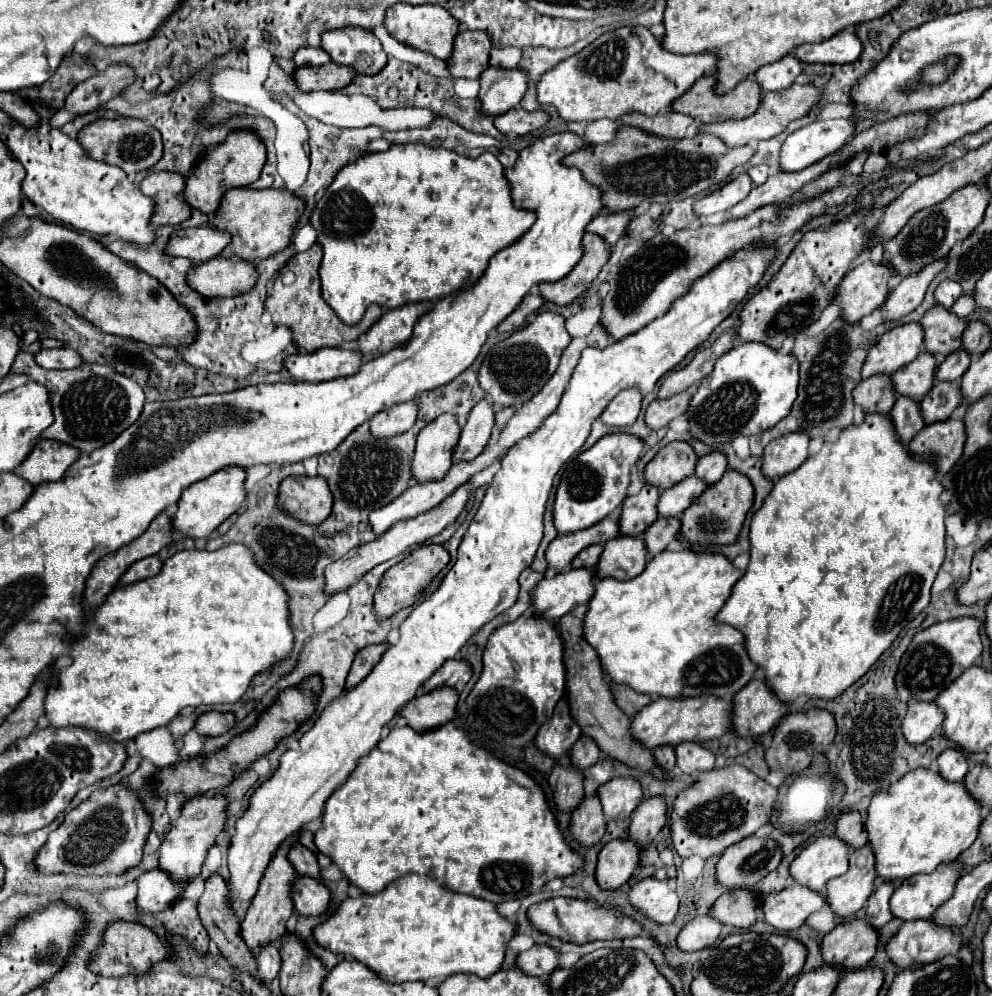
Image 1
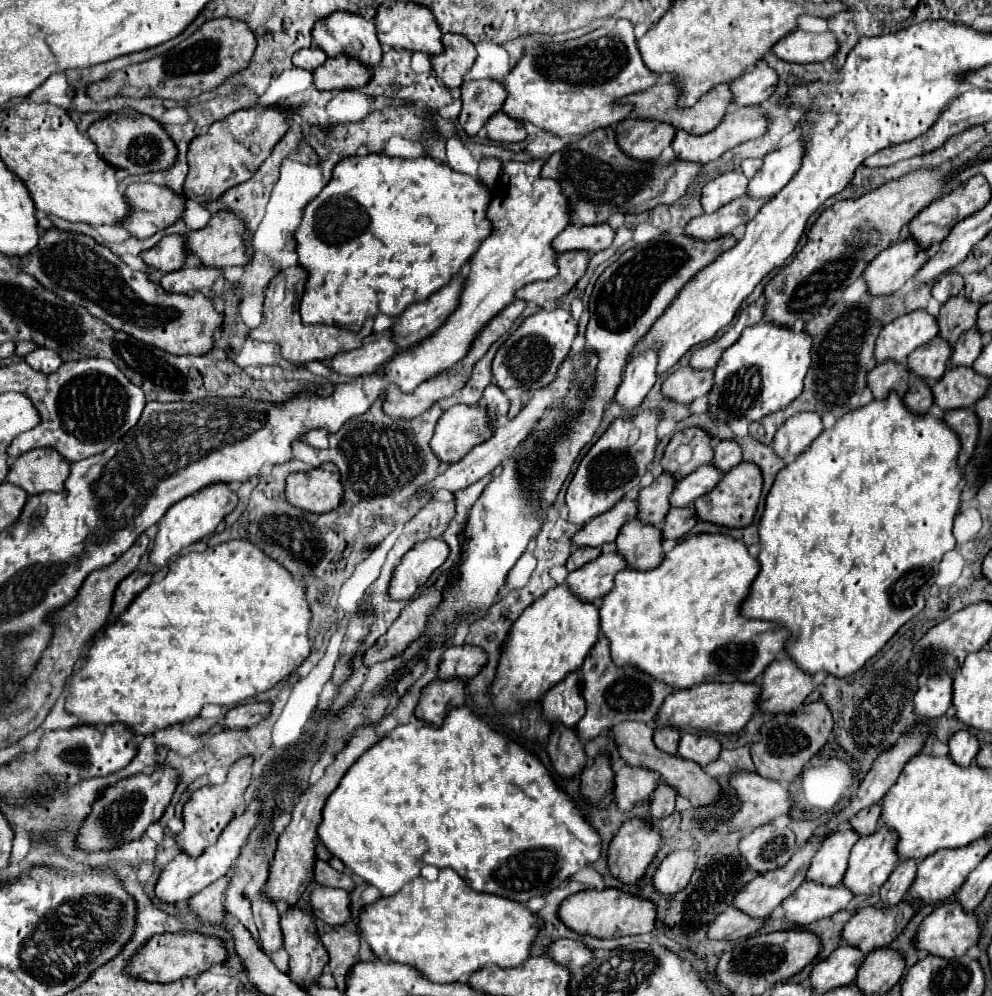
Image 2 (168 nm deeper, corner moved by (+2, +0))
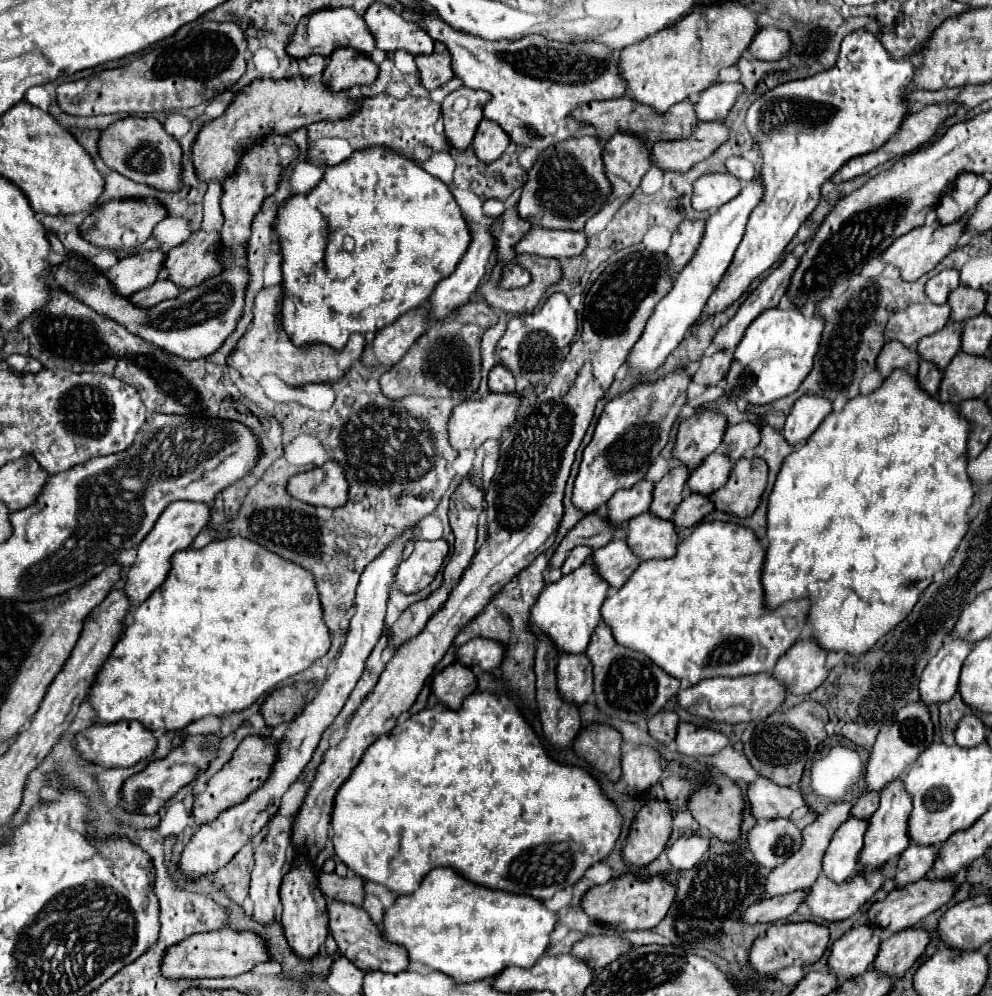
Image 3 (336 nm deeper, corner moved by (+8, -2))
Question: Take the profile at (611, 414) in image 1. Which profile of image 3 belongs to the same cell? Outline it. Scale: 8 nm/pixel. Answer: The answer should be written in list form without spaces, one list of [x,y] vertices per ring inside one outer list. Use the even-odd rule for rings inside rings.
[[[755,177],[745,183],[741,193],[731,203],[723,205],[717,213],[713,213],[707,219],[707,227],[705,227],[705,235],[699,245],[699,251],[685,265],[685,269],[675,277],[673,289],[655,305],[655,311],[647,321],[647,327],[641,339],[631,349],[627,369],[633,377],[643,377],[657,371],[665,363],[667,355],[685,339],[685,333],[689,331],[689,327],[701,317],[701,309],[705,307],[709,295],[713,293],[713,289],[717,287],[717,283],[721,281],[723,273],[727,271],[733,259],[733,253],[745,233],[749,213],[755,209],[755,205],[759,205],[761,199],[763,199],[763,181]]]

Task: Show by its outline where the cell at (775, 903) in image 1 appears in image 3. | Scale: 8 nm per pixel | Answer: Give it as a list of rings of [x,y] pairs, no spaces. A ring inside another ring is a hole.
[[[883,869],[865,871],[865,879],[863,879],[863,873],[857,873],[855,877],[837,885],[827,877],[823,877],[821,873],[815,885],[807,889],[807,897],[803,905],[809,907],[813,917],[819,917],[825,921],[847,919],[865,901],[869,901],[875,895],[875,891],[883,883],[881,877],[883,877]]]

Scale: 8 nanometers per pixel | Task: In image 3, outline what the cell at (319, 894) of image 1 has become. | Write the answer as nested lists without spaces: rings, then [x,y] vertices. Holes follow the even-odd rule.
[[[331,901],[327,905],[327,915],[329,915],[329,931],[333,939],[339,945],[341,955],[345,955],[351,963],[355,963],[361,971],[383,971],[383,973],[399,973],[407,969],[407,953],[403,947],[393,945],[383,941],[381,931],[371,923],[369,915],[365,913],[363,907],[345,903],[345,901]]]

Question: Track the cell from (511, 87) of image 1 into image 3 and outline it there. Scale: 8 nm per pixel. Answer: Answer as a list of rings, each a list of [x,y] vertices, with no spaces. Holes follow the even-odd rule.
[[[461,87],[449,93],[441,107],[441,117],[445,123],[445,137],[457,149],[471,145],[479,121],[483,119],[483,105],[489,101],[487,91],[473,91]]]

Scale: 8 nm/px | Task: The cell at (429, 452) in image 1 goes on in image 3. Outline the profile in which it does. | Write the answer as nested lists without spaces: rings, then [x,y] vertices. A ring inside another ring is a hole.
[[[491,393],[485,399],[479,401],[463,401],[459,403],[449,421],[447,421],[447,433],[449,433],[449,441],[451,447],[455,451],[463,451],[463,449],[477,449],[479,445],[483,445],[487,439],[497,439],[501,435],[501,431],[505,427],[509,427],[515,421],[519,409],[519,395],[501,395],[501,393]]]

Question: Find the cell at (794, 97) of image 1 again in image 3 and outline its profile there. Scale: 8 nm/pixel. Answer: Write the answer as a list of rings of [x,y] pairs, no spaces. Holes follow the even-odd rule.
[[[723,121],[699,123],[689,139],[657,141],[651,145],[651,157],[663,171],[689,171],[695,163],[707,159],[729,137]]]

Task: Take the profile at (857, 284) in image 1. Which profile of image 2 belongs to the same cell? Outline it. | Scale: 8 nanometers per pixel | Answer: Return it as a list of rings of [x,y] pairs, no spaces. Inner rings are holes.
[[[901,239],[893,243],[893,247],[887,247],[869,263],[865,269],[865,281],[869,287],[869,293],[873,295],[889,295],[899,291],[909,279],[915,277],[915,273],[927,263],[929,249],[923,249],[917,245],[915,239]]]

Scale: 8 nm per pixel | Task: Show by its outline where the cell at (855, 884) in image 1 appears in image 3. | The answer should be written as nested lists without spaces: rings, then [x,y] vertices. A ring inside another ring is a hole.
[[[897,779],[881,791],[881,807],[873,813],[865,833],[865,845],[859,851],[859,869],[867,869],[867,867],[881,869],[883,865],[899,857],[909,847],[909,837],[907,837],[909,813],[911,813],[911,797],[905,793],[903,783]]]

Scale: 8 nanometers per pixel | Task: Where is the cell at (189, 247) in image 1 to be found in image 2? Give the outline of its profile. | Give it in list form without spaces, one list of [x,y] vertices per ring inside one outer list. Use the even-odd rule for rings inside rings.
[[[167,235],[153,249],[143,251],[141,259],[147,267],[159,273],[171,273],[183,267],[185,255],[185,237],[183,235]]]

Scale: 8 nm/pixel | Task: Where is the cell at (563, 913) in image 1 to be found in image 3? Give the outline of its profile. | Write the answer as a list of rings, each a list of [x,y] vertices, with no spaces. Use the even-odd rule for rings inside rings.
[[[621,875],[617,879],[611,879],[605,885],[591,887],[581,899],[581,909],[593,921],[601,925],[611,925],[621,933],[643,931],[643,929],[657,927],[657,923],[667,915],[673,899],[675,899],[675,887],[667,883],[667,879],[663,877],[635,879],[633,875]]]

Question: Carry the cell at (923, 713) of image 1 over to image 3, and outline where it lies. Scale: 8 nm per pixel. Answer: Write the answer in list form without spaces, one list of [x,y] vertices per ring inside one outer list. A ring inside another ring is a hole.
[[[947,641],[925,667],[919,681],[919,695],[925,705],[939,705],[957,693],[959,671],[971,651],[971,643]]]

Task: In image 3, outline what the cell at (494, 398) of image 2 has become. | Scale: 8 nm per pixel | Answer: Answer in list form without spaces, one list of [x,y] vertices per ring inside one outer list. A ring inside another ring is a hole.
[[[495,365],[491,369],[487,385],[491,393],[515,393],[515,377],[503,365]]]

